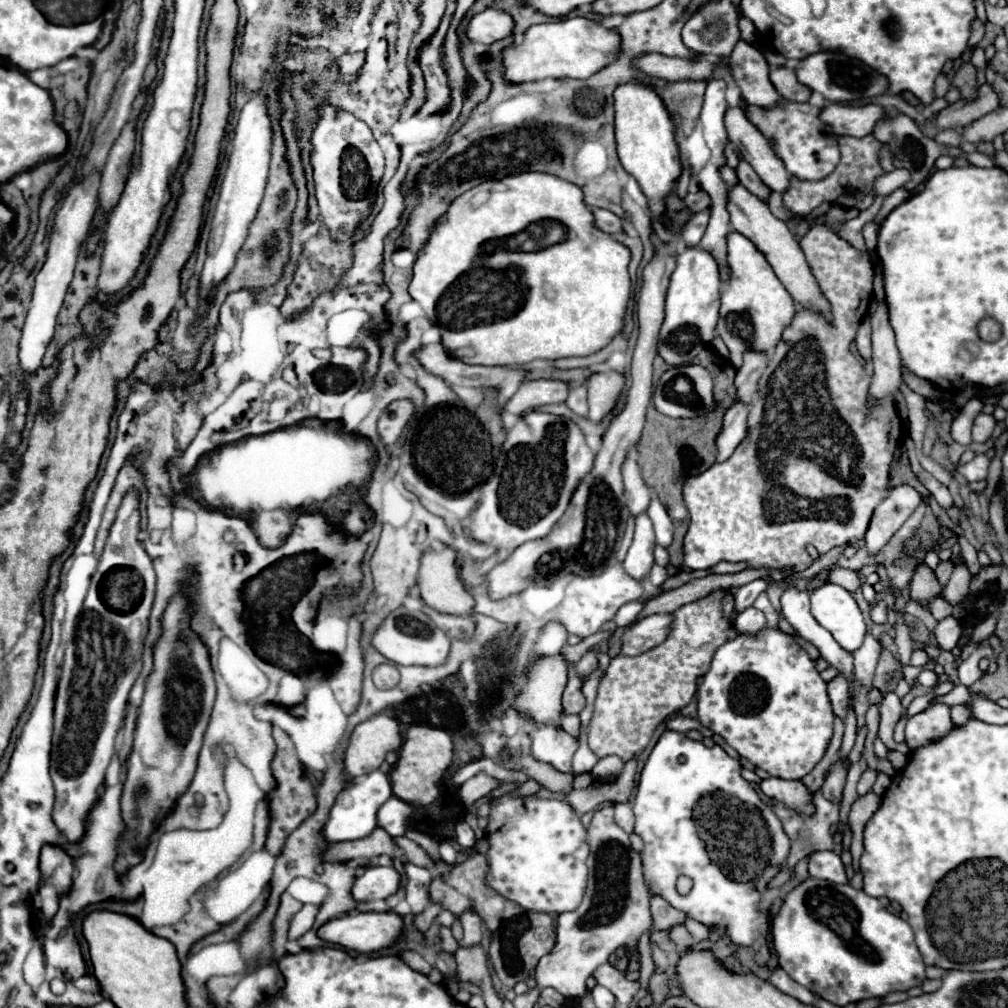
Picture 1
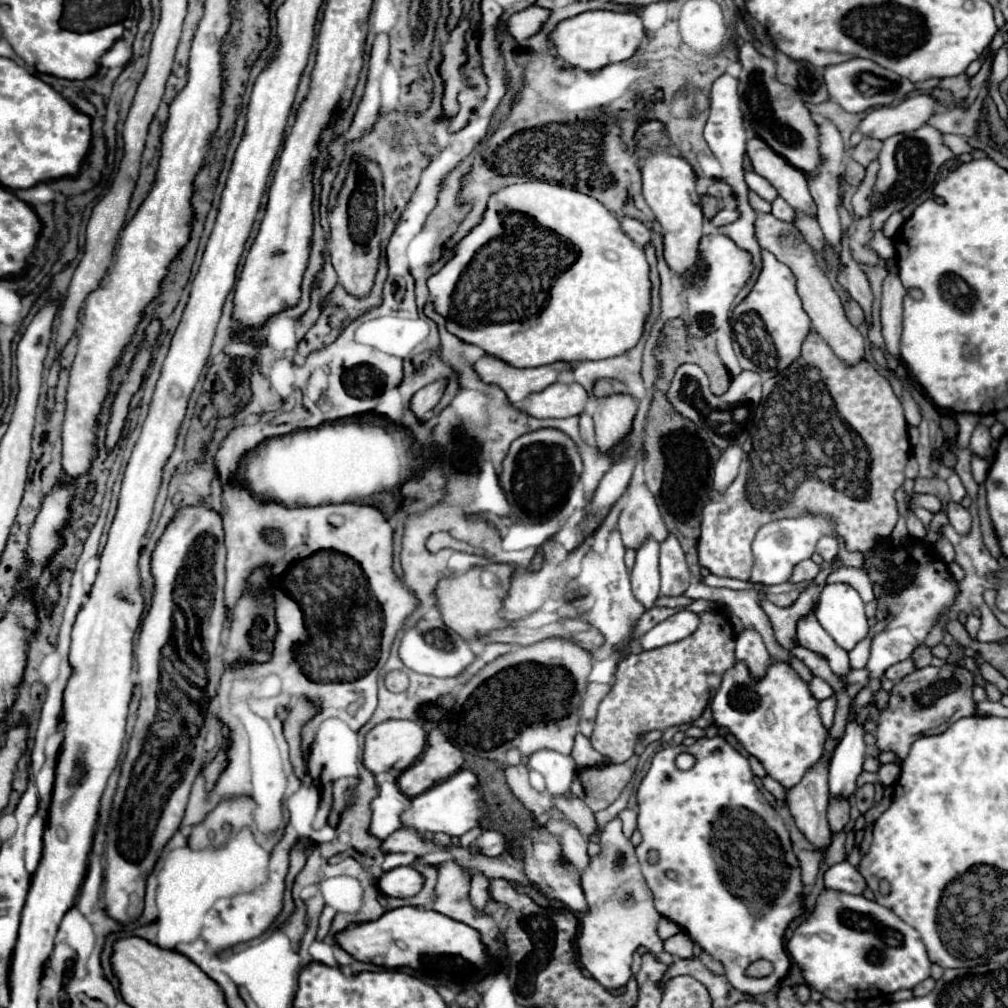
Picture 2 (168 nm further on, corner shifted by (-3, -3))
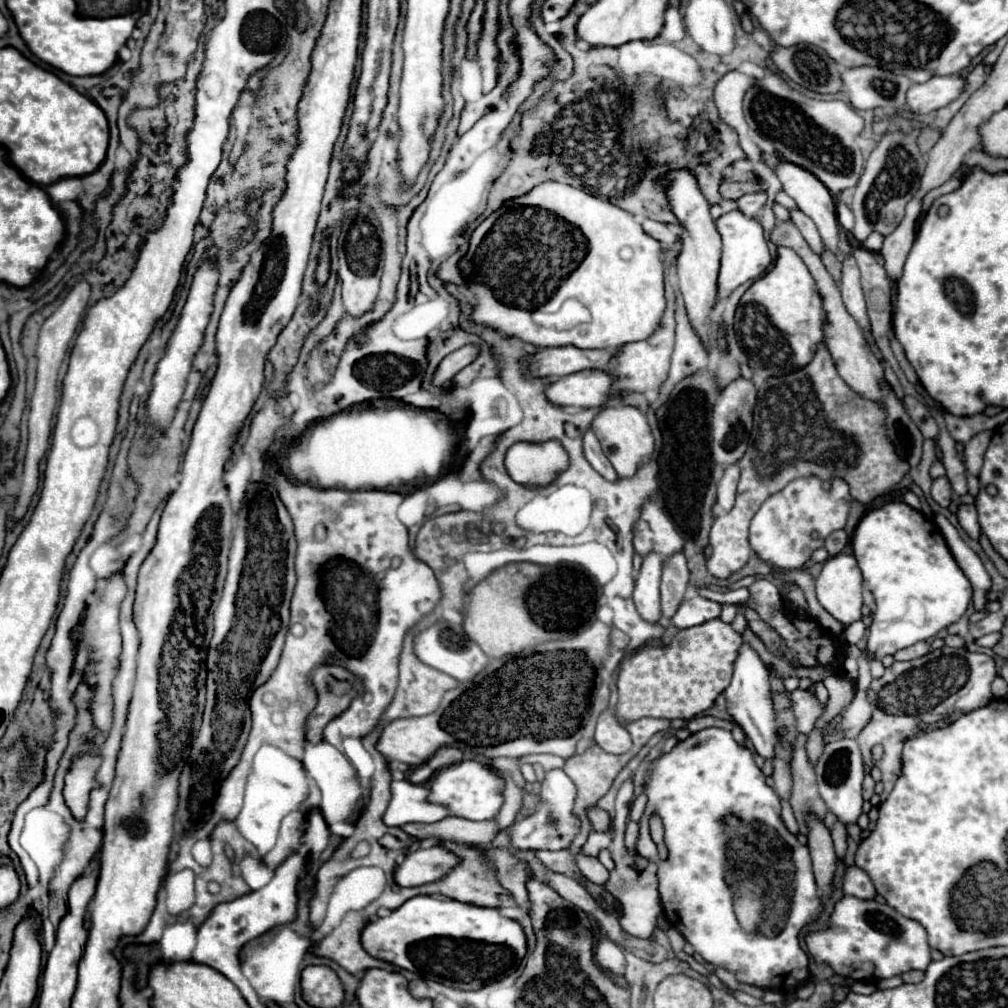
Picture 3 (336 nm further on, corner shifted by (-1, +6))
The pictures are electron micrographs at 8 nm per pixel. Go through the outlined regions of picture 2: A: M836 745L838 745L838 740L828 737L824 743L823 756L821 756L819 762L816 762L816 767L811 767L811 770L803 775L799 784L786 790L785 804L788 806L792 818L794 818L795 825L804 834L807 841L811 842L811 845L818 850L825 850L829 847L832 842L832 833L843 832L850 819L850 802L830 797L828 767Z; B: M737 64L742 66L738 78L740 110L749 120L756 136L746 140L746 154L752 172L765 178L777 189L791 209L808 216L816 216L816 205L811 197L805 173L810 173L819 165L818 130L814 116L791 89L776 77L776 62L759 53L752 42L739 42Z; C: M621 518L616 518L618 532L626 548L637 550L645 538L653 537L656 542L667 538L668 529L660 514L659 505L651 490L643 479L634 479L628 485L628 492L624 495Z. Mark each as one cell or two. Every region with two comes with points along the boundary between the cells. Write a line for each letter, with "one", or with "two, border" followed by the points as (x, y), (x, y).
A: two, border (830, 797), (826, 809), (826, 817), (832, 832)
B: two, border (756, 136), (760, 137), (777, 153), (804, 173)
C: one

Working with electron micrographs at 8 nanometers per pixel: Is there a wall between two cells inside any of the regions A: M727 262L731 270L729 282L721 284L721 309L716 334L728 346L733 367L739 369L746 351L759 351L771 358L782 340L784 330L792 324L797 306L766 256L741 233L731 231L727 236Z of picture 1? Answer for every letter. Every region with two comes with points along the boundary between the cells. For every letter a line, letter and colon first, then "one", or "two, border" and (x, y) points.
A: one

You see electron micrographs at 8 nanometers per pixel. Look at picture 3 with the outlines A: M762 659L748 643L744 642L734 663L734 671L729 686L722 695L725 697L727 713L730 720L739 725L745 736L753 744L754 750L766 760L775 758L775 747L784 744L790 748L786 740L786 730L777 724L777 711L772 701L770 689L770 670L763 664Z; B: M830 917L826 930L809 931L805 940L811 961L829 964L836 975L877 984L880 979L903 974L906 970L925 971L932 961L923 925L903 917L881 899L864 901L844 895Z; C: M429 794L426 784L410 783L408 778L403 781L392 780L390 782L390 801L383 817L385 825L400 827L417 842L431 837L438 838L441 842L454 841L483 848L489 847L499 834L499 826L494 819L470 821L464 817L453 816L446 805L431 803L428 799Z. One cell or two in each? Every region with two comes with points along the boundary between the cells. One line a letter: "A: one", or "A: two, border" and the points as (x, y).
A: one
B: one
C: two, border (450, 815), (428, 823), (406, 822), (400, 827)

